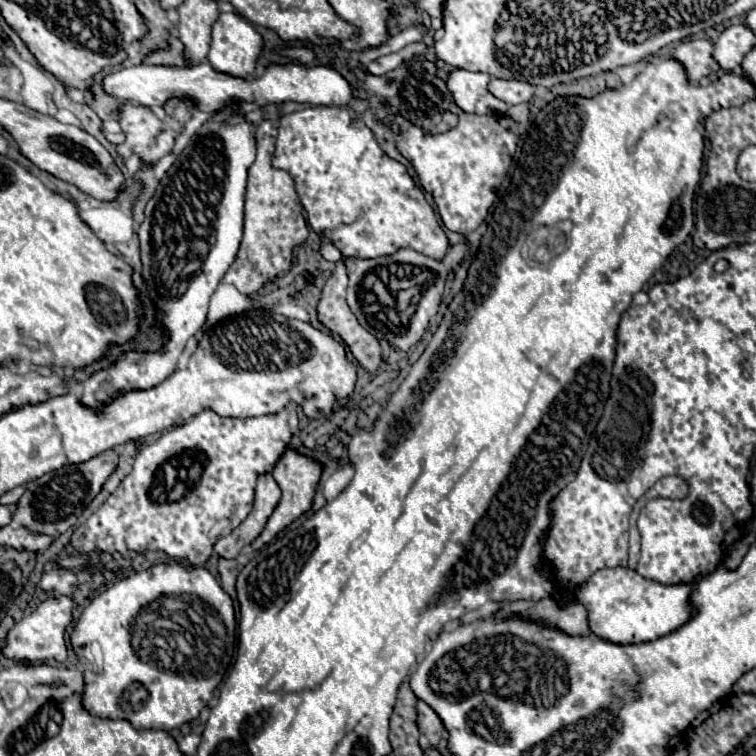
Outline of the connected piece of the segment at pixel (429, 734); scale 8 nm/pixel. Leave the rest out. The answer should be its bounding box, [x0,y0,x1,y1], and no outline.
[417,701,445,749]

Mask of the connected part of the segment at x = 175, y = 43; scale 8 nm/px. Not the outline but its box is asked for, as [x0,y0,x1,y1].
[145,37,191,67]

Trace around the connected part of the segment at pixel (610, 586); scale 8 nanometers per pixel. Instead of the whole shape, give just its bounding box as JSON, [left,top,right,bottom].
[575,567,695,643]

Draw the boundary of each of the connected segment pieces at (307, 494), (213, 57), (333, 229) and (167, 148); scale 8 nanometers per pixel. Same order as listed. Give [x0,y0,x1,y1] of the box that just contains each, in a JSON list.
[[251,449,323,549],[207,13,263,75],[273,107,449,259],[117,99,193,165]]

